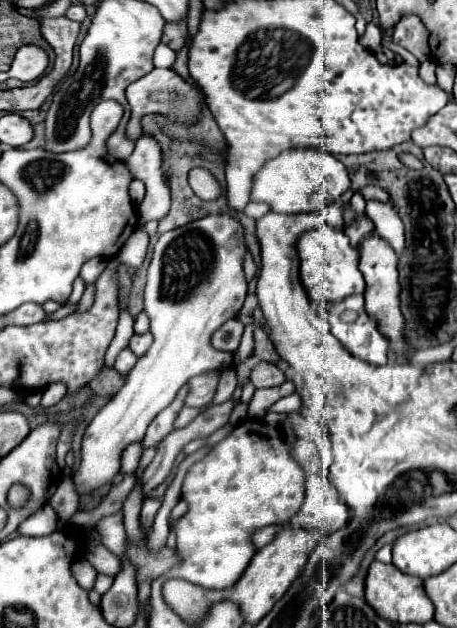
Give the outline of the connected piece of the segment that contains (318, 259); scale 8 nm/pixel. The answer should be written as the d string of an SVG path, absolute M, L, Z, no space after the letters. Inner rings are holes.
M325 223L317 229L301 233L295 247L299 255L299 277L313 305L319 305L321 301L341 301L353 293L365 291L365 281L359 271L359 251L351 247L341 229L333 229Z

